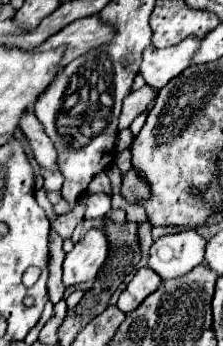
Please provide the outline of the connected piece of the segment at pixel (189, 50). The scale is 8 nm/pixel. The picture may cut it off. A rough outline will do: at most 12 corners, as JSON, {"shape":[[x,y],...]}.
{"shape":[[202,39],[148,47],[140,75],[164,87],[190,65]]}

